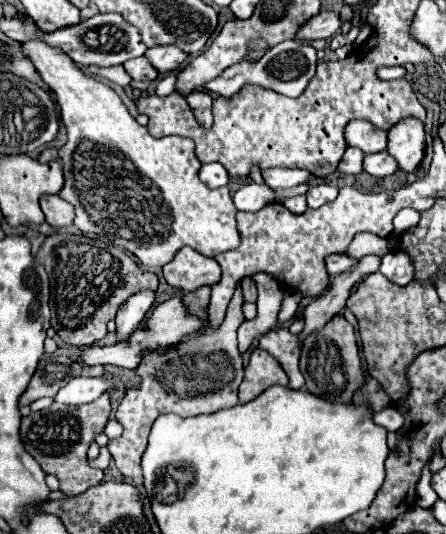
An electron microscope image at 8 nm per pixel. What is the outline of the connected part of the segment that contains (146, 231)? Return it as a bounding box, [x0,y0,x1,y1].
[23,40,241,268]

